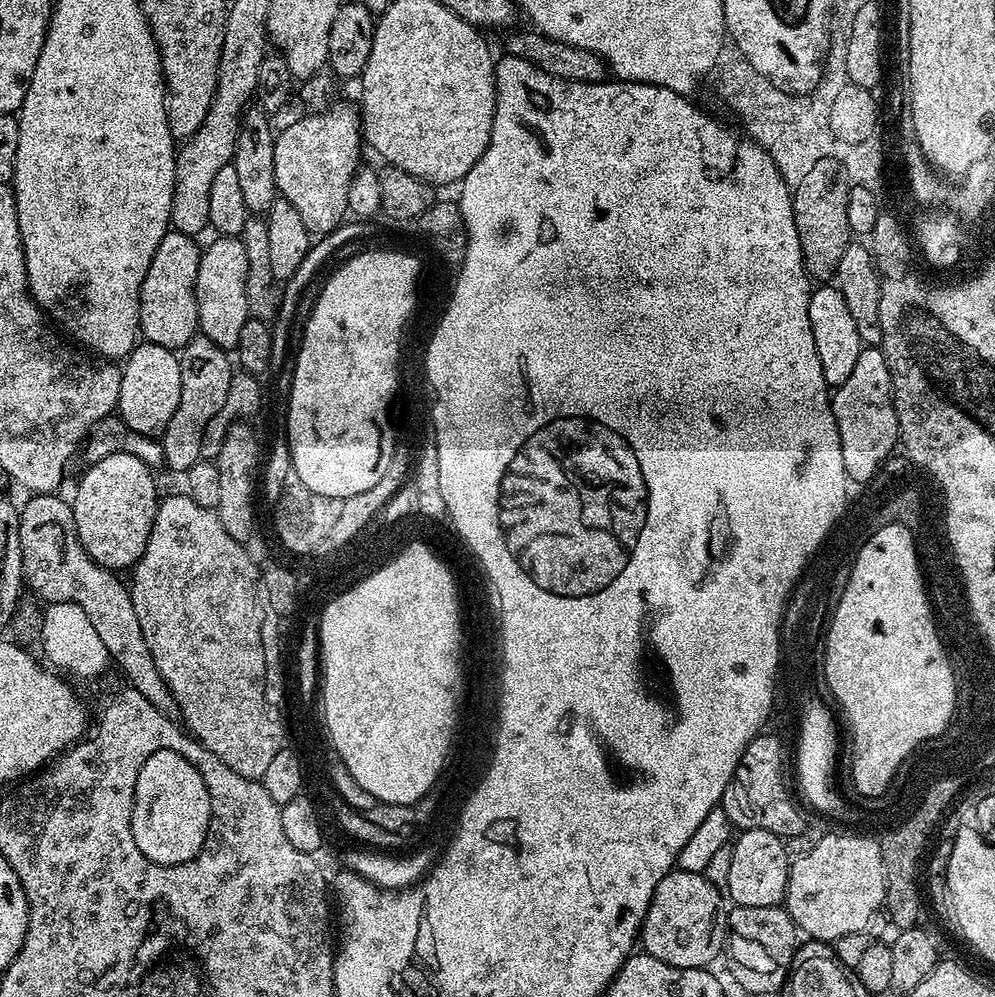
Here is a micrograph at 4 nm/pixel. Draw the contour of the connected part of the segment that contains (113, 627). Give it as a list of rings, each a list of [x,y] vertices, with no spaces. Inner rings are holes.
[[[32,494],[20,508],[20,535],[22,537],[22,566],[24,567],[24,583],[32,588],[48,604],[77,604],[86,610],[86,618],[90,618],[90,626],[102,638],[102,646],[106,646],[108,659],[124,671],[127,683],[148,699],[162,714],[175,717],[178,712],[176,696],[170,686],[162,678],[154,658],[150,654],[150,646],[146,646],[146,638],[142,634],[142,626],[138,626],[138,614],[134,614],[134,602],[127,583],[119,580],[117,573],[111,568],[104,568],[86,554],[82,542],[78,538],[78,530],[74,522],[71,503],[63,500],[60,494]]]

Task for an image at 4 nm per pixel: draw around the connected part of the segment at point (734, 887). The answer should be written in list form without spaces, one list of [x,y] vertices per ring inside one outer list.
[[[746,828],[735,837],[732,849],[734,859],[730,862],[730,878],[726,889],[727,899],[737,908],[783,905],[788,894],[790,857],[787,843],[781,836],[770,830]]]

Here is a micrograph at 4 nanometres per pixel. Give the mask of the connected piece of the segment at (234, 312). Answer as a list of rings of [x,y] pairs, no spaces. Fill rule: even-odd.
[[[220,236],[209,248],[205,247],[198,262],[196,279],[196,305],[198,306],[198,328],[203,336],[210,338],[222,349],[235,350],[238,334],[250,318],[246,296],[246,246],[243,239],[235,236]]]

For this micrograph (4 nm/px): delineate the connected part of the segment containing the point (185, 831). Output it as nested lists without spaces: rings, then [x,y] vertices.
[[[179,749],[155,751],[142,766],[135,782],[131,833],[138,850],[159,865],[180,865],[193,860],[205,844],[211,817],[208,784],[191,759]]]

